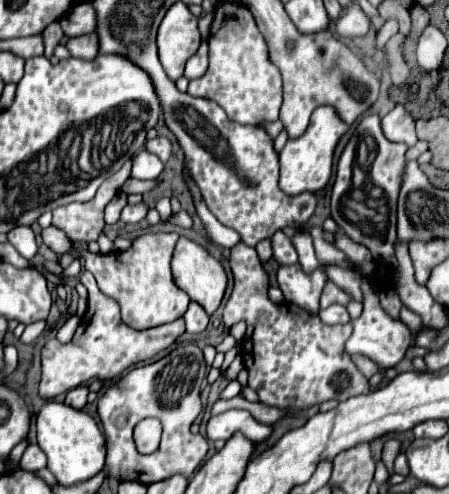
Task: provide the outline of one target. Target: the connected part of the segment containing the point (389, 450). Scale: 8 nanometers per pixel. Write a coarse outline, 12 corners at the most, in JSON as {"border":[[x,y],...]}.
{"border":[[396,439],[386,441],[382,461],[388,473],[394,473],[392,463],[400,451]]}

